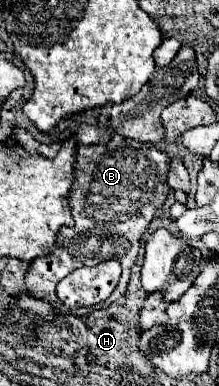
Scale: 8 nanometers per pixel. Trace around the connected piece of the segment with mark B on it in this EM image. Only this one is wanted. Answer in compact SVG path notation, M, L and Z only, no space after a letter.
M113 133L107 143L79 147L75 185L69 199L75 227L61 227L57 235L57 249L51 255L37 257L29 263L29 273L25 279L29 293L57 307L59 303L55 295L55 285L63 277L85 265L99 265L109 259L119 259L121 267L125 267L121 275L123 295L129 283L131 267L137 261L139 239L169 195L167 171L169 157L163 151L149 143L129 141L119 133Z

